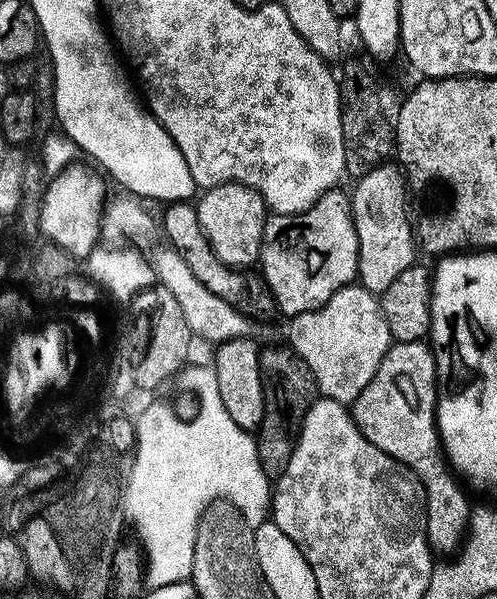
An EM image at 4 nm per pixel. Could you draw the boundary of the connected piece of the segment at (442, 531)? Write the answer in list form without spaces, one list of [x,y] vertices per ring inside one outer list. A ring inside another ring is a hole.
[[[392,342],[377,373],[373,373],[373,381],[361,389],[349,410],[355,428],[369,442],[418,477],[427,505],[429,545],[436,556],[451,557],[465,542],[473,503],[467,500],[463,492],[464,484],[460,476],[447,462],[447,452],[443,450],[443,440],[439,438],[439,427],[435,423],[435,406],[438,403],[439,374],[430,342]]]

